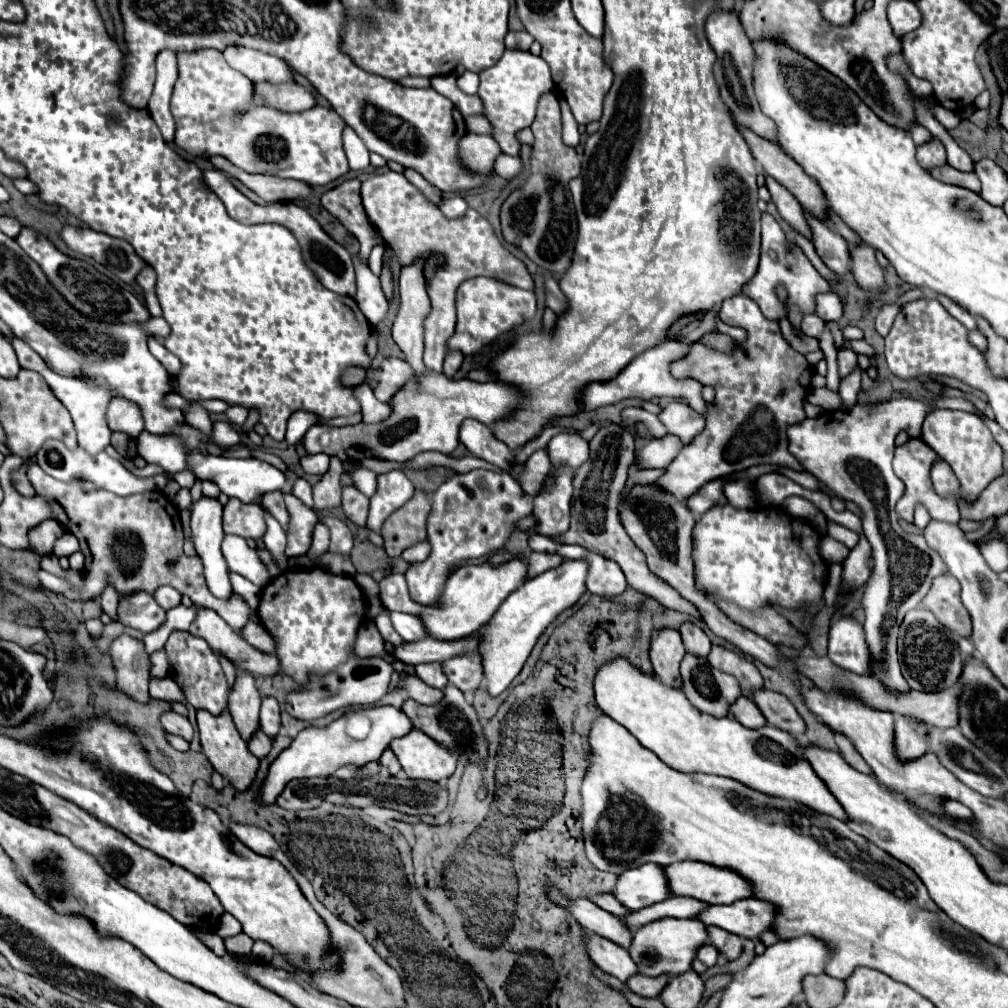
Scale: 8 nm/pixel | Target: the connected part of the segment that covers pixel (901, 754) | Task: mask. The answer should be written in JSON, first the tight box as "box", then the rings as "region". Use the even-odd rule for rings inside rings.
{"box":[894,716,928,762],"region":[[[896,716],[894,722],[894,750],[900,762],[918,760],[928,752],[928,742],[924,742],[926,724],[916,718]]]}

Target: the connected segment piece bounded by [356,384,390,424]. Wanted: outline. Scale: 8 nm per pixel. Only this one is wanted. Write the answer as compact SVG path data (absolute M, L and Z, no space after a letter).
M360 384L356 388L356 400L360 402L362 406L362 416L366 424L376 424L384 418L388 418L388 412L390 412L390 404L380 404L380 400L374 398L372 390L368 384Z

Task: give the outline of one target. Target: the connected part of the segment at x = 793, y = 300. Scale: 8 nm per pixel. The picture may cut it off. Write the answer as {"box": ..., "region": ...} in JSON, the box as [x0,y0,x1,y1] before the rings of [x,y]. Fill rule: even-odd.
{"box":[744,214,828,320],"region":[[[762,214],[762,256],[760,256],[760,268],[756,272],[756,276],[750,280],[750,284],[744,286],[744,294],[750,296],[760,308],[762,314],[770,320],[780,320],[788,314],[786,308],[782,308],[782,302],[776,296],[776,286],[784,284],[788,288],[788,306],[798,304],[802,308],[804,314],[812,314],[814,312],[814,296],[820,292],[828,292],[828,282],[816,272],[816,268],[810,264],[810,260],[804,256],[804,252],[794,246],[794,250],[788,252],[786,246],[786,236],[782,232],[782,228],[778,226],[778,222],[770,216],[770,214]]]}

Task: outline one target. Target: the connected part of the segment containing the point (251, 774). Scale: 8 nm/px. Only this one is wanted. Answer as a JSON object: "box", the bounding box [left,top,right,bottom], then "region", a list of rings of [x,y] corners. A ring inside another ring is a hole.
{"box":[198,710,258,792],"region":[[[198,710],[198,728],[200,728],[200,742],[202,742],[202,752],[214,766],[214,770],[236,790],[244,792],[250,788],[250,784],[256,778],[258,772],[258,760],[248,752],[248,744],[240,738],[236,726],[232,724],[230,712],[222,712],[220,716],[212,716],[210,712]]]}

